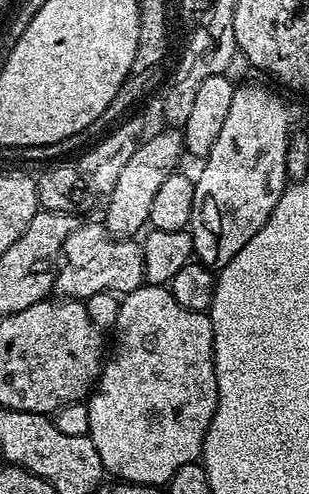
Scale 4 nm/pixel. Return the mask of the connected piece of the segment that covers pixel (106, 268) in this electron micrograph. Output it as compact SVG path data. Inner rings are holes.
M81 222L63 242L55 281L55 292L58 297L83 302L91 298L91 294L100 292L114 294L134 292L144 283L146 278L142 245L136 239L119 240L105 229L104 223Z

